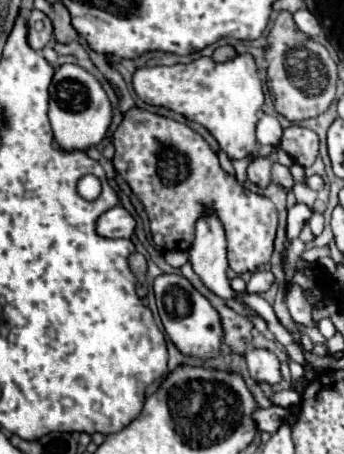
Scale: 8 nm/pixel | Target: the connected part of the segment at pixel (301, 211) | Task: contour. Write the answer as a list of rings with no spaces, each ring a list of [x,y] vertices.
[[[296,203],[294,207],[288,209],[288,229],[286,229],[286,233],[288,233],[288,243],[290,243],[294,237],[298,237],[298,233],[302,231],[302,227],[304,227],[304,223],[306,223],[308,219],[310,219],[310,207],[308,207],[308,205]]]

